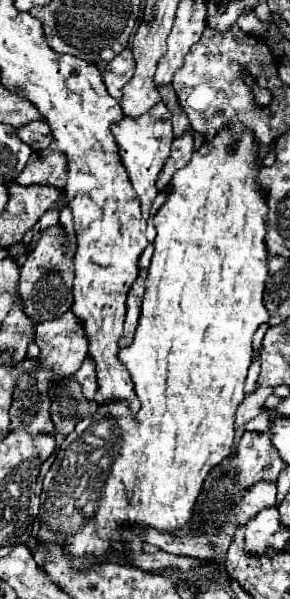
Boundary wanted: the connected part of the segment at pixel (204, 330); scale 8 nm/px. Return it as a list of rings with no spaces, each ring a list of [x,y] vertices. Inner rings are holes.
[[[223,127],[211,141],[205,141],[193,155],[193,159],[179,169],[171,179],[171,189],[167,195],[167,201],[161,205],[161,209],[155,213],[153,223],[157,229],[155,237],[155,253],[151,259],[151,267],[145,279],[145,297],[143,297],[143,311],[139,317],[139,325],[135,331],[135,341],[127,349],[119,351],[119,359],[129,371],[133,383],[135,383],[135,395],[141,401],[141,407],[137,413],[133,413],[127,403],[119,403],[113,399],[111,403],[99,405],[95,415],[91,419],[81,419],[75,425],[75,431],[65,437],[63,445],[57,451],[55,463],[51,465],[49,473],[43,481],[43,493],[41,493],[41,509],[39,509],[39,535],[37,541],[47,543],[59,543],[63,545],[71,557],[95,557],[95,559],[107,559],[109,551],[113,549],[111,543],[123,543],[123,547],[131,553],[143,553],[143,535],[133,533],[131,527],[153,527],[161,533],[173,533],[193,519],[193,509],[197,503],[197,497],[201,495],[203,481],[209,475],[209,471],[219,465],[225,457],[231,455],[233,443],[235,443],[235,411],[237,405],[245,397],[245,377],[247,369],[251,365],[253,349],[251,349],[251,335],[257,331],[261,323],[269,321],[267,307],[263,303],[263,289],[267,279],[267,245],[265,245],[265,219],[267,219],[267,191],[259,187],[259,163],[255,163],[255,139],[251,139],[251,131],[243,131],[243,135],[233,137],[231,127]],[[85,507],[91,507],[91,515],[85,515]]]

